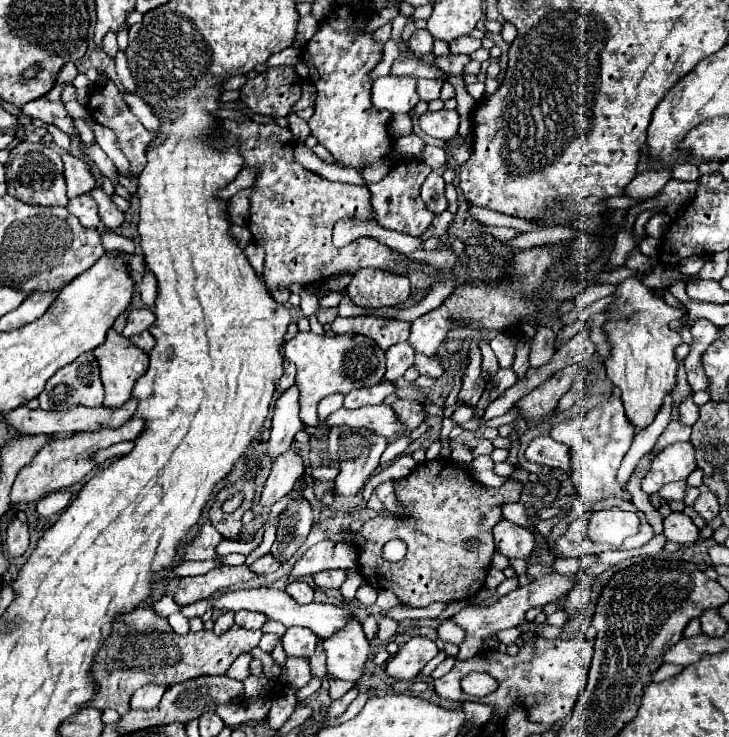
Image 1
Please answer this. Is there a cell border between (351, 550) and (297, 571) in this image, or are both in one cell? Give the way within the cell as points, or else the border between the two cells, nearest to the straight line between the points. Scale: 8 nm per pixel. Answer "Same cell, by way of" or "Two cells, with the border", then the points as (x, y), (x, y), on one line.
Same cell, by way of (330, 562)

